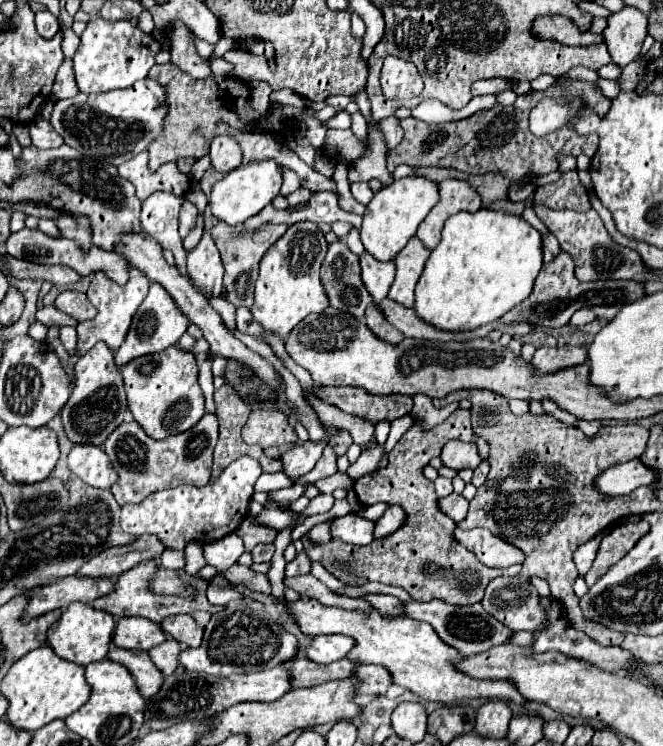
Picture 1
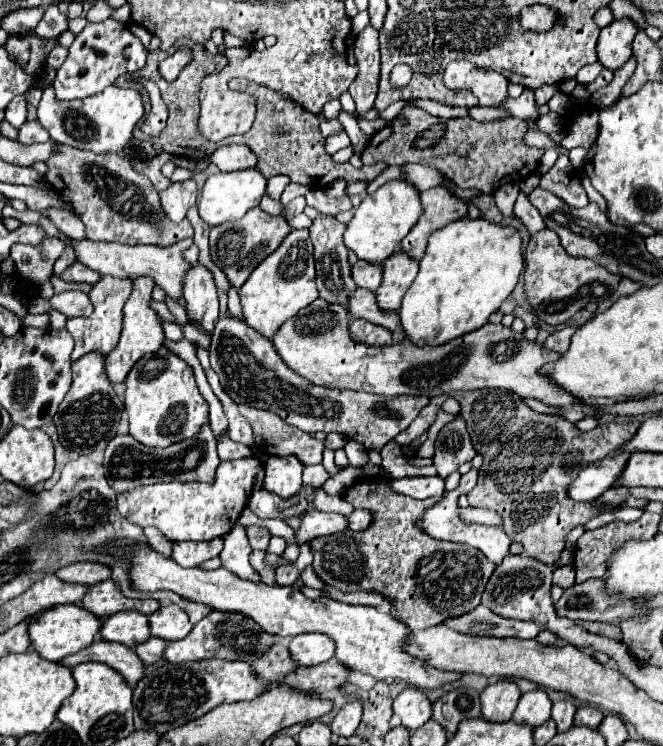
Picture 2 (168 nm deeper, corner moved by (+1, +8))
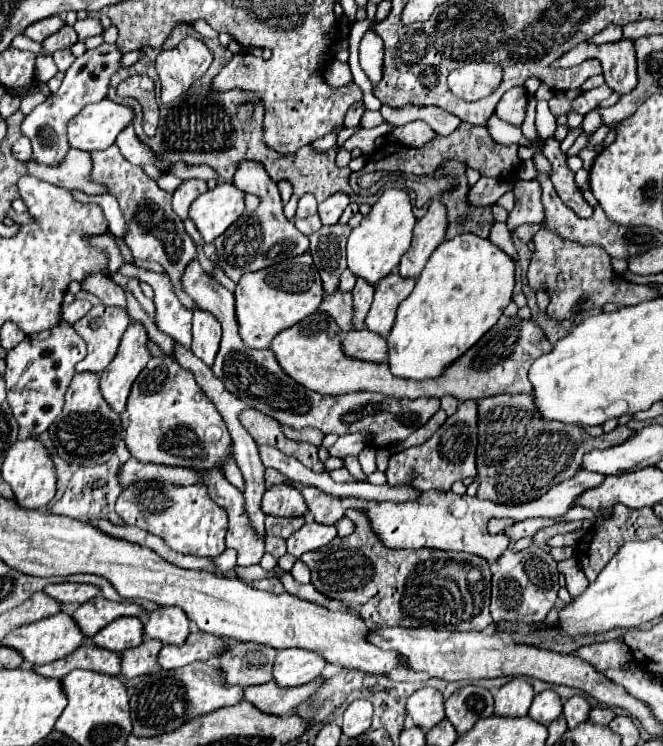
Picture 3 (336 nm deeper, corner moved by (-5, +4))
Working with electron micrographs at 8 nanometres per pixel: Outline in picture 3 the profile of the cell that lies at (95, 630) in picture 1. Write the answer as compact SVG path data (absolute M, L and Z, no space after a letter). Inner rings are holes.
M59 611L41 621L13 629L9 635L5 635L5 639L1 641L1 647L9 647L9 649L17 651L25 659L27 665L43 665L43 663L51 663L55 659L69 655L71 651L75 651L75 647L79 647L83 643L83 639L85 637L79 631L79 627L75 627L75 621L67 613Z

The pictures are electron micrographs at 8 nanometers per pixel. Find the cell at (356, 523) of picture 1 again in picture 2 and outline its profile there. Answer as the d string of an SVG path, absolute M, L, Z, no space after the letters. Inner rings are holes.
M311 509L303 517L303 523L295 531L295 535L297 535L297 543L303 543L303 541L309 541L309 539L315 539L315 537L323 537L323 535L333 535L333 533L345 531L347 527L349 527L349 523L347 523L345 515Z

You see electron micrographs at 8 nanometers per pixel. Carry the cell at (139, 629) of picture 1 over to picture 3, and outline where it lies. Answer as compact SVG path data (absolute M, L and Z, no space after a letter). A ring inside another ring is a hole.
M119 617L107 627L103 627L91 641L101 647L115 653L121 653L129 647L135 647L143 641L143 623L137 617Z

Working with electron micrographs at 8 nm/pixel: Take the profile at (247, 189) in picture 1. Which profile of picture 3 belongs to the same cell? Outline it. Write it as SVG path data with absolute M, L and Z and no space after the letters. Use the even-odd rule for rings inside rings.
M219 183L215 189L199 195L189 207L189 219L195 223L205 243L213 243L245 211L245 193L233 183Z

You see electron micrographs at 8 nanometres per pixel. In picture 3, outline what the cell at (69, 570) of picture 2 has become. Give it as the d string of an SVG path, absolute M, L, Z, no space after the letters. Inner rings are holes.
M57 583L57 585L47 585L43 589L45 595L53 597L61 605L69 603L87 603L91 601L99 589L93 585L79 585L79 583Z

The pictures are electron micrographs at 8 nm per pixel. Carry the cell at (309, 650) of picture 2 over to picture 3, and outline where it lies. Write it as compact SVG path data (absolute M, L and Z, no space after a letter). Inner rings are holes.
M283 649L277 653L273 663L273 679L283 689L299 687L319 677L323 667L325 659L321 655L315 655L313 651Z

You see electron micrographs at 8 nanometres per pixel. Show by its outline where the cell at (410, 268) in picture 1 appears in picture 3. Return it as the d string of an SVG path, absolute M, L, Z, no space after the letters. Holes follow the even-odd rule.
M397 273L383 277L375 285L375 297L365 319L365 327L381 337L387 337L387 331L391 331L391 323L395 319L395 311L399 303L413 291L413 285L413 279L403 279Z

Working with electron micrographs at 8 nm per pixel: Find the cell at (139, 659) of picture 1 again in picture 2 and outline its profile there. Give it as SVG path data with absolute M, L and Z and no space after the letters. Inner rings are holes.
M95 641L89 645L85 651L79 651L77 655L69 655L69 659L63 659L61 665L65 667L75 667L79 663L87 661L99 661L115 671L119 671L129 683L137 683L145 677L145 665L137 657L137 653L129 647L123 647L121 643L111 643L111 641Z

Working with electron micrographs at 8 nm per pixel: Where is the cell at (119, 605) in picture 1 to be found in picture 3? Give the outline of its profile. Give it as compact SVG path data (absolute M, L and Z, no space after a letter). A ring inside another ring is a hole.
M97 595L95 599L91 599L91 603L79 605L73 611L71 617L75 619L75 623L79 625L79 629L83 631L83 635L87 639L91 639L97 631L101 631L105 625L109 625L117 617L123 617L123 615L139 617L141 611L143 609L139 605L135 605L135 603L129 603L129 601L115 603L115 601L107 601L101 595Z

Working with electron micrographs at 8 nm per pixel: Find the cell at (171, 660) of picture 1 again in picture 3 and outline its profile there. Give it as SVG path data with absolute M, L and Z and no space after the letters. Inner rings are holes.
M145 639L141 645L123 651L119 677L133 679L137 675L147 675L147 673L157 671L159 647L161 647L161 643L157 639Z

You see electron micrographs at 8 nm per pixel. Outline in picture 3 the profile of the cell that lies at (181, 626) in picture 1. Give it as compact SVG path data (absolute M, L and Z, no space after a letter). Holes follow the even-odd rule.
M159 607L149 613L149 621L143 625L147 637L159 639L161 643L179 645L189 635L189 619L181 607Z

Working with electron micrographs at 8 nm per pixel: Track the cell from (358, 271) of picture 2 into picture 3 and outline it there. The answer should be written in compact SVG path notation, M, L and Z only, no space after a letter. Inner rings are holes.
M357 279L355 287L353 287L353 329L363 329L363 321L365 321L365 315L369 311L369 305L371 305L371 295L375 293L375 287L363 283L361 279Z

